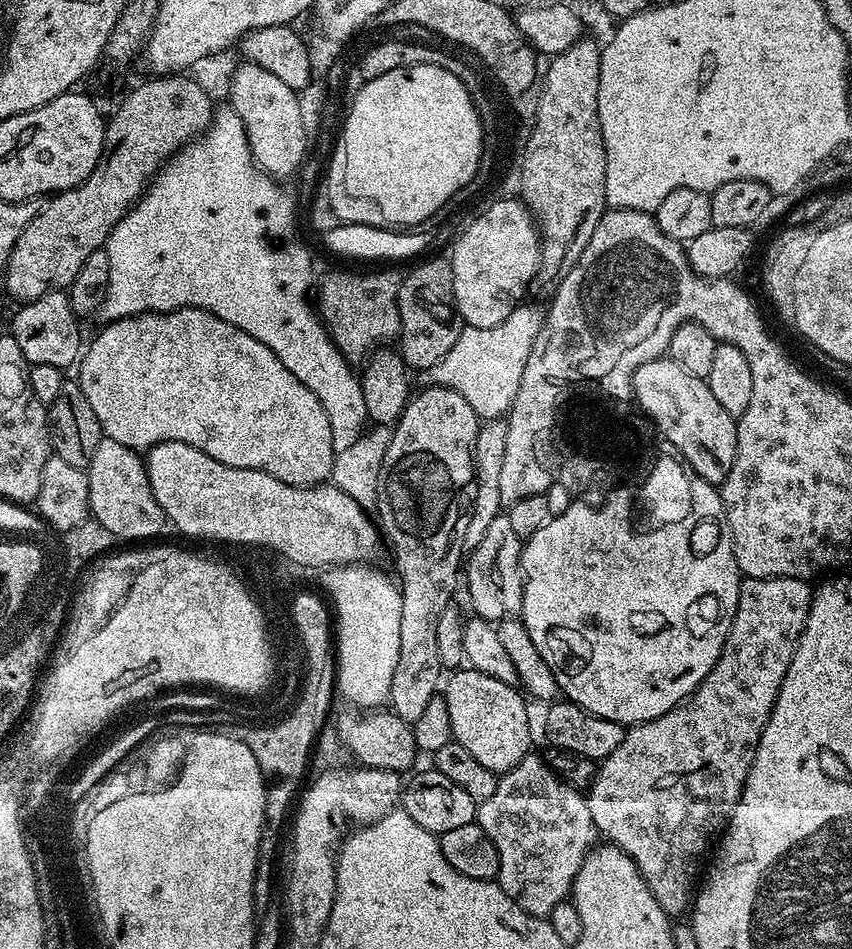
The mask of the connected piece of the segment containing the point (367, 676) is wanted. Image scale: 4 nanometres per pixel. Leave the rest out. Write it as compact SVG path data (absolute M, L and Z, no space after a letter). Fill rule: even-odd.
M336 566L329 571L332 573L328 576L328 592L332 595L333 602L336 603L336 610L334 606L334 644L338 649L338 692L341 692L352 703L349 705L355 706L360 710L376 710L388 704L390 678L394 678L394 666L398 663L398 622L400 621L400 611L402 610L399 587L393 581L391 584L378 569L368 567L372 566Z

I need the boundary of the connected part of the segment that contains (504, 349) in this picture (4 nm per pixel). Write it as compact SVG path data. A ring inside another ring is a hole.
M525 302L515 308L510 318L498 322L498 326L461 330L450 354L427 369L426 376L432 379L429 381L462 394L481 421L507 417L514 394L518 394L518 382L522 382L522 370L526 370L526 358L530 358L530 350L544 324L545 313L530 304Z

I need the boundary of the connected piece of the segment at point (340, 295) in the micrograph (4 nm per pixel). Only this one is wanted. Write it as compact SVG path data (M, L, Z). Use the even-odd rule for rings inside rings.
M328 272L321 278L318 315L349 361L363 361L373 350L399 337L400 282L401 277L392 272Z

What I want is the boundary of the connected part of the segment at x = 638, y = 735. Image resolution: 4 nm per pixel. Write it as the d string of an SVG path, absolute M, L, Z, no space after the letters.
M779 576L778 578L754 578L753 580L741 579L738 610L734 614L734 622L726 634L722 654L718 658L718 662L714 662L710 674L706 674L706 678L702 678L700 685L681 704L666 710L666 714L662 714L662 718L654 718L650 722L631 725L625 731L618 750L614 750L614 754L610 754L604 760L599 761L592 787L587 789L586 792L588 805L590 806L590 818L594 818L597 833L607 843L625 852L638 866L646 886L650 886L650 894L654 894L654 898L658 898L658 906L662 906L662 910L669 918L676 918L679 912L687 913L689 911L694 893L698 887L698 877L702 872L702 864L699 864L700 855L704 851L707 853L710 845L717 839L718 834L723 833L729 818L732 817L734 806L740 801L744 783L750 774L750 766L754 762L754 754L758 750L758 742L762 738L762 730L774 710L774 702L778 698L782 678L786 678L786 670L790 670L790 662L794 658L794 650L796 649L796 639L799 638L806 626L812 593L813 589L810 587L809 581L799 580L798 578Z

